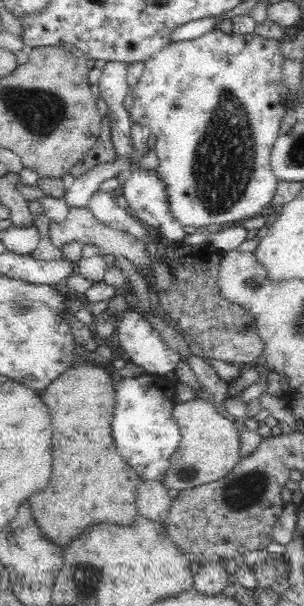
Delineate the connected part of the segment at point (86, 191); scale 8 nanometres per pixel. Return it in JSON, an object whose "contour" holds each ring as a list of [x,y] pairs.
{"contour":[[[118,159],[115,163],[107,163],[100,165],[87,171],[84,175],[77,177],[73,181],[73,185],[66,189],[64,199],[70,207],[83,207],[88,205],[90,197],[99,190],[101,181],[114,178],[120,173],[129,173],[130,163],[126,159]]]}

